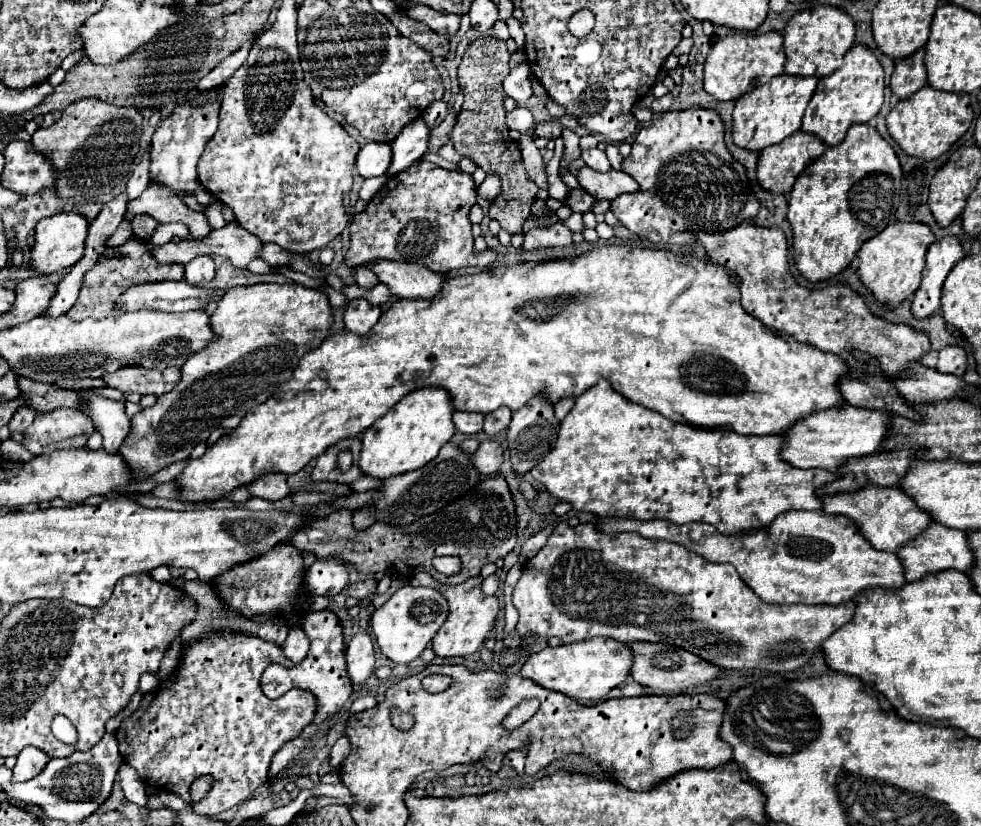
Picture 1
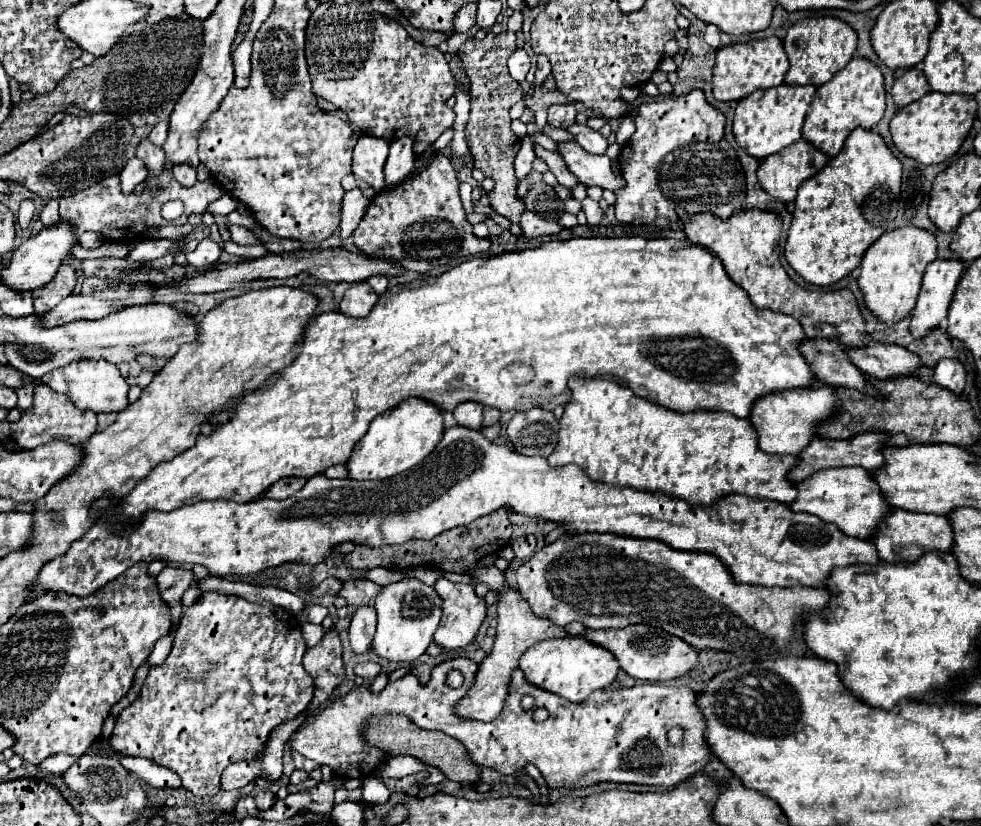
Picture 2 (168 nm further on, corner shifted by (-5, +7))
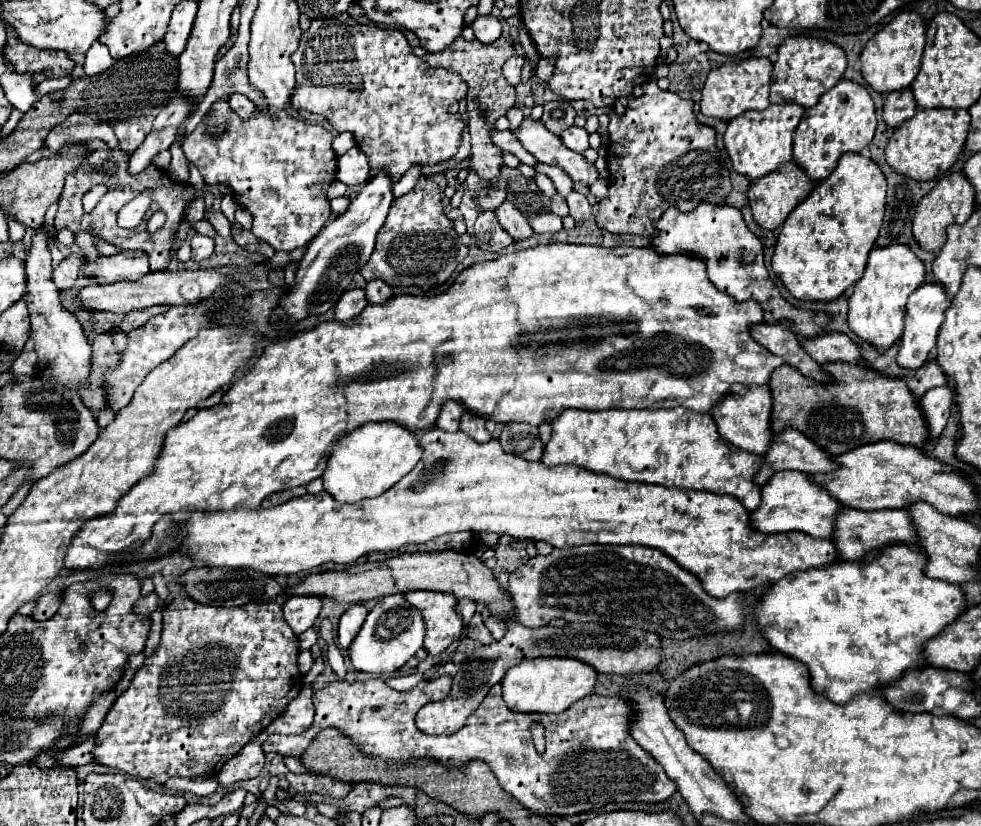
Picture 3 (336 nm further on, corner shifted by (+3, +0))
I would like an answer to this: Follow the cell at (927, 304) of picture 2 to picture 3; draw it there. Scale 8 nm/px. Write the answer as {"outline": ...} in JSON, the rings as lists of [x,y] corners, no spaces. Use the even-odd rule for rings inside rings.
{"outline":[[[924,283],[908,297],[906,315],[904,315],[904,335],[900,339],[900,349],[896,355],[896,361],[900,367],[914,371],[930,361],[932,349],[936,347],[936,335],[948,305],[950,305],[950,297],[938,283]]]}

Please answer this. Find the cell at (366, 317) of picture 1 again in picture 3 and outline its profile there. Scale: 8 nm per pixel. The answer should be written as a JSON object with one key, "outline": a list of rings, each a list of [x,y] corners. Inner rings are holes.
{"outline":[[[348,289],[340,301],[336,303],[334,311],[336,311],[336,319],[338,321],[348,321],[354,319],[356,315],[360,315],[360,311],[368,305],[364,289]]]}

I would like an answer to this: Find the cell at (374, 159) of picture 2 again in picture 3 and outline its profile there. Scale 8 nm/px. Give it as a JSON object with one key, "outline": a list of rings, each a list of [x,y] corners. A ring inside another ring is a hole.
{"outline":[[[352,147],[346,155],[338,157],[338,169],[336,169],[336,179],[342,181],[344,185],[360,185],[370,179],[370,165],[366,155],[358,149]]]}

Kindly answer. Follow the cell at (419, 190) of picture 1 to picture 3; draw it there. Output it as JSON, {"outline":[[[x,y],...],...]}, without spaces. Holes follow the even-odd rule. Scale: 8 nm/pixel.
{"outline":[[[420,177],[412,191],[394,199],[376,239],[374,253],[360,271],[366,281],[382,279],[392,287],[420,287],[424,291],[446,283],[458,263],[468,255],[468,247],[460,241],[460,235],[454,231],[442,207],[440,189],[430,177]]]}

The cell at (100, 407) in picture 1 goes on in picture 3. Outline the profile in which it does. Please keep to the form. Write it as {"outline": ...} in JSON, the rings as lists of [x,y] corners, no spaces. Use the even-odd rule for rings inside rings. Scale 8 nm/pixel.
{"outline":[[[42,225],[34,237],[32,247],[28,251],[28,257],[24,261],[26,265],[26,293],[24,301],[32,319],[32,333],[30,339],[24,345],[24,351],[38,353],[40,371],[44,381],[60,383],[72,391],[78,391],[80,383],[88,383],[90,377],[90,343],[82,331],[82,325],[78,319],[66,311],[58,299],[58,287],[52,281],[52,257],[48,251],[48,241],[52,239],[52,233],[46,225]]]}

